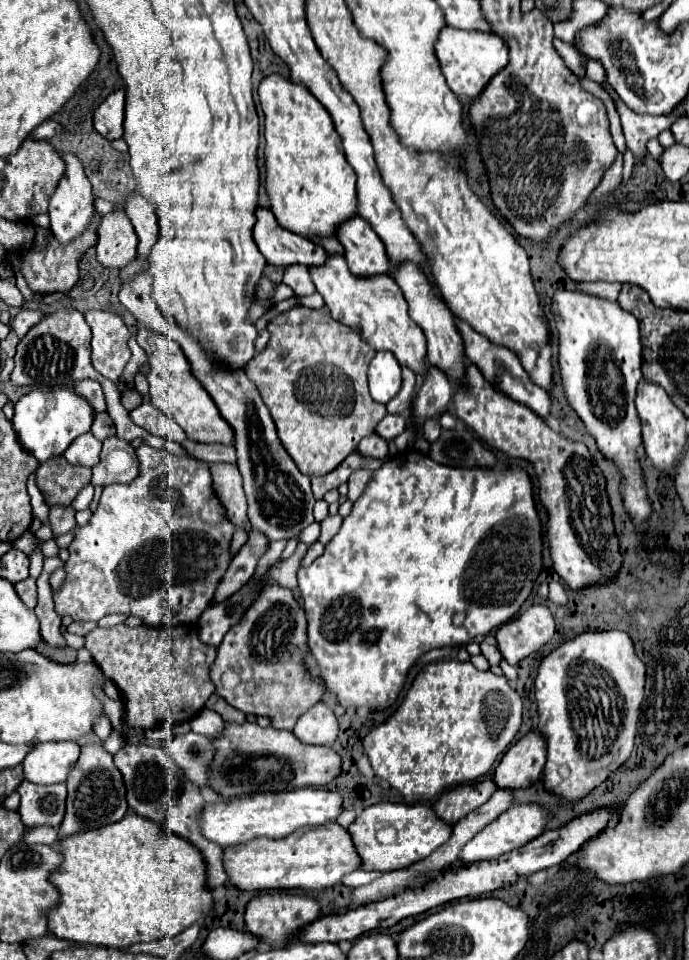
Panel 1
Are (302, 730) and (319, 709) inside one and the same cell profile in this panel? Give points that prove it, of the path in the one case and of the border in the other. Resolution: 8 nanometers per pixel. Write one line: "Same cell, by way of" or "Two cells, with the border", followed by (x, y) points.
Same cell, by way of (316, 724)

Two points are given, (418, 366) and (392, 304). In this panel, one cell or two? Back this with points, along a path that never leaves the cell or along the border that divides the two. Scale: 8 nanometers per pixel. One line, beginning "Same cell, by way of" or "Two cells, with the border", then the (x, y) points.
Same cell, by way of (405, 355), (403, 330)

